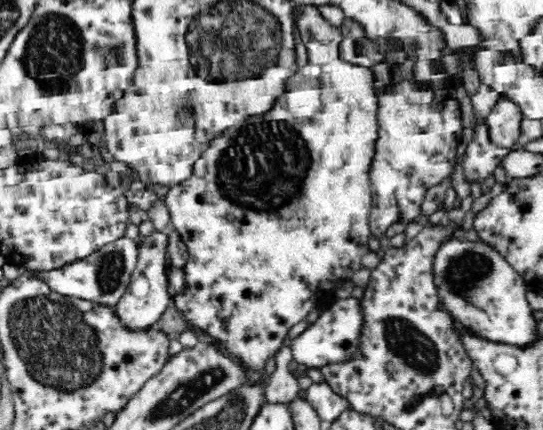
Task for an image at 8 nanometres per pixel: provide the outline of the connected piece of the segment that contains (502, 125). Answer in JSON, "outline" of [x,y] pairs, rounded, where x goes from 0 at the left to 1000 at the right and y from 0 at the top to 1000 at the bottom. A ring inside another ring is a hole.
{"outline":[[[919,219],[895,274],[904,323],[924,344],[948,337],[958,316],[958,291],[963,274],[965,263],[958,244]]]}

